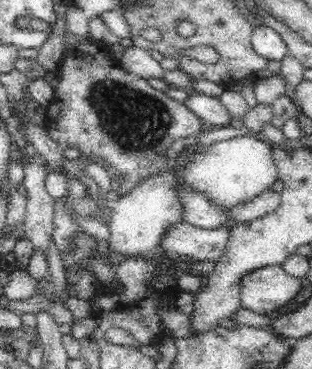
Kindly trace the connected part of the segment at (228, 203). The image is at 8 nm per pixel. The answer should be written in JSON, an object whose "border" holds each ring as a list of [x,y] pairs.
{"border":[[[234,137],[210,148],[199,146],[198,154],[186,165],[183,180],[218,208],[228,210],[235,204],[256,198],[262,191],[268,191],[277,178],[271,146],[255,137]]]}

